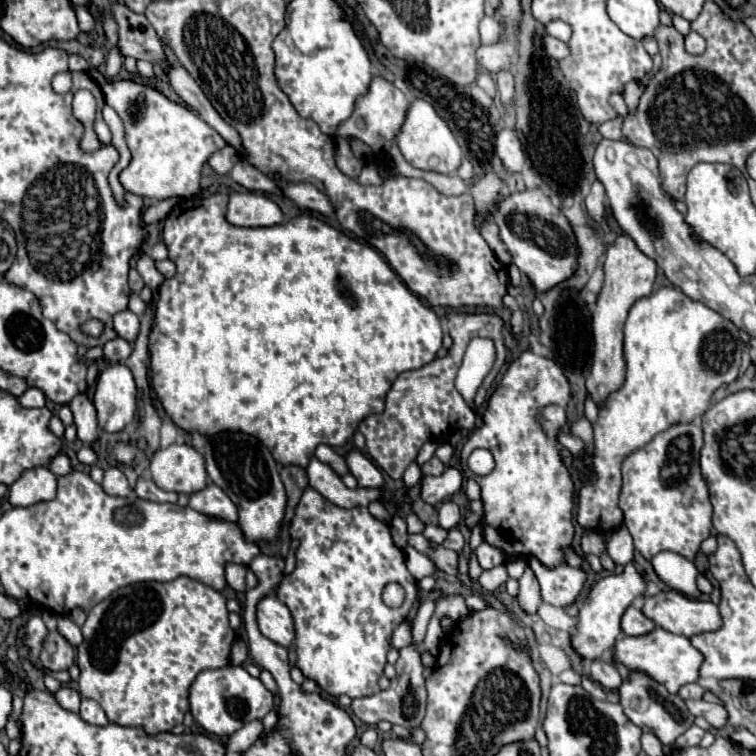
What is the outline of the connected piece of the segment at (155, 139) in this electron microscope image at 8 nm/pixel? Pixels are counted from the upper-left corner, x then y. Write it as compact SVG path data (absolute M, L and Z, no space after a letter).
M114 81L102 87L106 103L120 115L126 129L126 143L132 159L118 179L128 193L152 199L192 197L200 191L200 171L208 157L222 149L226 141L192 109L186 109L150 85L134 81Z

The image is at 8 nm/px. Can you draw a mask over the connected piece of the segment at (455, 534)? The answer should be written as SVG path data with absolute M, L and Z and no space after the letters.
M450 529L450 531L448 531L448 537L444 539L442 545L444 545L446 549L460 551L460 549L464 547L464 543L466 543L466 541L464 541L464 535L460 533L460 529Z

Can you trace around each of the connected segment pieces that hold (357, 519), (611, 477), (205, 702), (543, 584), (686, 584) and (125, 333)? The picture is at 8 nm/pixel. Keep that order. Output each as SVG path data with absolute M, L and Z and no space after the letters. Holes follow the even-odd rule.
M312 487L304 491L296 507L296 517L292 519L290 535L294 539L300 539L300 547L296 549L296 569L282 579L276 597L290 609L294 619L294 649L298 655L298 669L304 677L316 681L318 687L332 697L348 695L350 699L356 699L378 693L378 679L386 665L392 631L406 619L410 607L418 597L418 593L414 593L414 585L418 585L418 581L406 569L402 549L394 545L388 525L374 519L366 507L338 509L334 505L328 505L326 509L326 499ZM390 581L396 581L406 589L406 599L398 609L390 609L382 603L382 589ZM370 621L372 635L364 635L364 627Z
M662 287L650 297L636 301L630 309L624 327L624 361L626 381L614 395L608 395L594 423L594 453L590 457L590 467L586 467L580 457L574 459L574 467L582 479L582 487L578 489L576 521L582 529L598 529L600 533L612 533L622 525L622 509L618 507L618 495L622 487L622 461L630 453L642 449L658 433L678 423L692 423L696 417L706 413L706 409L712 405L714 391L738 377L742 341L738 337L738 327L732 321L724 319L702 303L690 301L682 291L674 287Z
M232 665L198 673L194 683L190 685L188 701L190 701L190 713L194 721L206 733L212 733L218 737L230 737L250 721L256 721L256 719L262 721L264 715L274 709L274 697L262 685L262 681L256 677L250 677L242 667L232 667Z
M530 557L528 567L534 571L534 575L540 583L542 601L550 603L554 607L572 605L586 581L586 573L582 569L574 569L570 565L546 569L540 561L534 561L534 557Z
M658 553L652 559L652 567L656 575L674 591L698 599L702 593L696 587L698 569L692 561L686 561L684 557L678 557L676 553Z
M120 311L114 315L114 331L118 337L126 339L128 343L134 343L138 337L138 329L140 329L140 321L138 315L132 311Z

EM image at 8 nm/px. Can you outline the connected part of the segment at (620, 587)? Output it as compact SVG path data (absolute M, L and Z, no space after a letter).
M628 563L624 567L622 575L608 575L604 579L600 579L592 591L588 593L584 605L578 611L578 623L576 623L576 633L570 639L572 649L584 659L584 661L594 661L600 659L612 645L614 641L622 635L620 629L620 617L626 611L626 607L644 593L646 583L644 577L638 573L634 563Z

